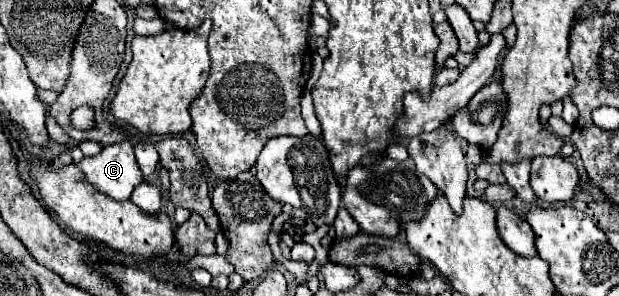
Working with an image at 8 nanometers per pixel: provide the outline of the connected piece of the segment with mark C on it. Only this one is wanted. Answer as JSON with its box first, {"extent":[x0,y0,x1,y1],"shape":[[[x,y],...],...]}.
{"extent":[73,141,143,201],"shape":[[[129,141],[103,147],[101,153],[93,157],[87,155],[73,165],[85,175],[83,183],[93,185],[99,193],[115,201],[129,199],[133,189],[143,183],[143,175]]]}

